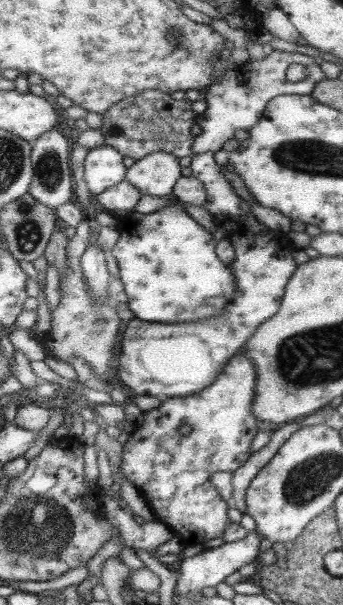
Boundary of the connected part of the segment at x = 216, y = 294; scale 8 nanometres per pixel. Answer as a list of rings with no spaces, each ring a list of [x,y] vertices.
[[[174,200],[165,208],[141,214],[133,210],[130,214],[119,216],[117,230],[120,233],[118,242],[110,252],[119,265],[119,275],[129,296],[129,308],[134,318],[145,322],[197,322],[209,316],[221,314],[225,302],[233,300],[235,282],[231,270],[219,262],[215,254],[215,240],[211,232],[207,232],[195,222]]]

